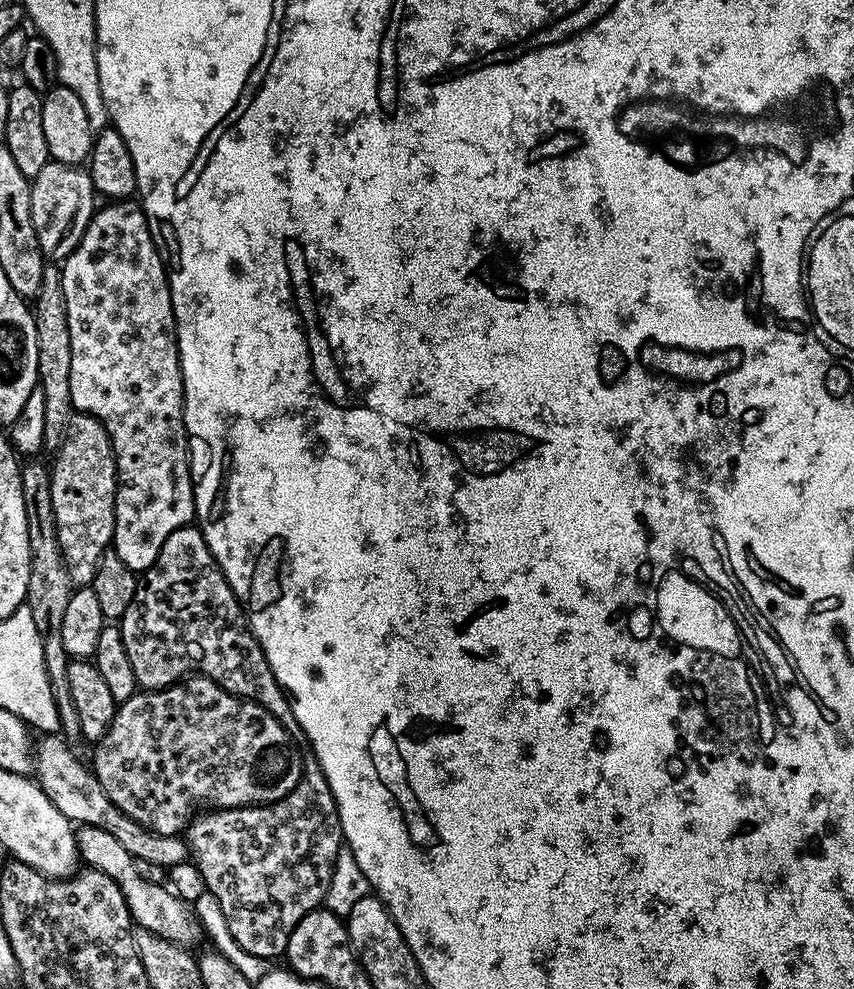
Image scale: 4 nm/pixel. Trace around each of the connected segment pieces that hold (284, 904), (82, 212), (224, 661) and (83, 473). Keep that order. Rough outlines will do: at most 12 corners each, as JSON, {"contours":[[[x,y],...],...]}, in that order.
{"contours":[[[318,758],[271,806],[186,829],[248,954],[283,957],[328,895],[340,815]],[[53,159],[30,181],[45,261],[74,254],[98,193],[87,170]],[[199,527],[118,621],[141,689],[209,676],[300,732]],[[76,412],[51,461],[58,546],[91,585],[116,521],[116,459]]]}

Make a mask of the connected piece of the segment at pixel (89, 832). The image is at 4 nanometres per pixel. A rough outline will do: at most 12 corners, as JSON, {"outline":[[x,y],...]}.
{"outline":[[81,825],[79,859],[115,880],[143,931],[184,947],[203,937],[193,907],[139,877],[106,830]]}

